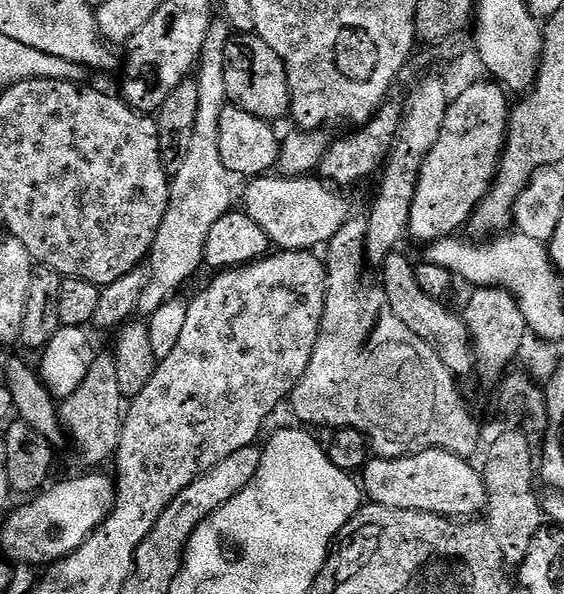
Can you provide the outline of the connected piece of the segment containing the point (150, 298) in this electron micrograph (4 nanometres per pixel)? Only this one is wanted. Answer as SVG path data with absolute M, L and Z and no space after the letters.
M216 17L206 33L206 41L202 41L200 62L194 68L194 78L198 85L198 117L194 120L194 133L186 148L186 157L182 157L178 173L170 176L168 208L146 260L148 280L142 289L142 299L138 301L138 312L144 317L149 317L160 306L166 305L179 292L176 290L183 283L190 282L199 273L200 267L205 266L206 236L211 226L226 217L226 213L234 207L234 179L228 174L226 165L222 165L222 153L218 153L218 121L222 117L222 109L229 106L225 51L233 34L228 20Z

